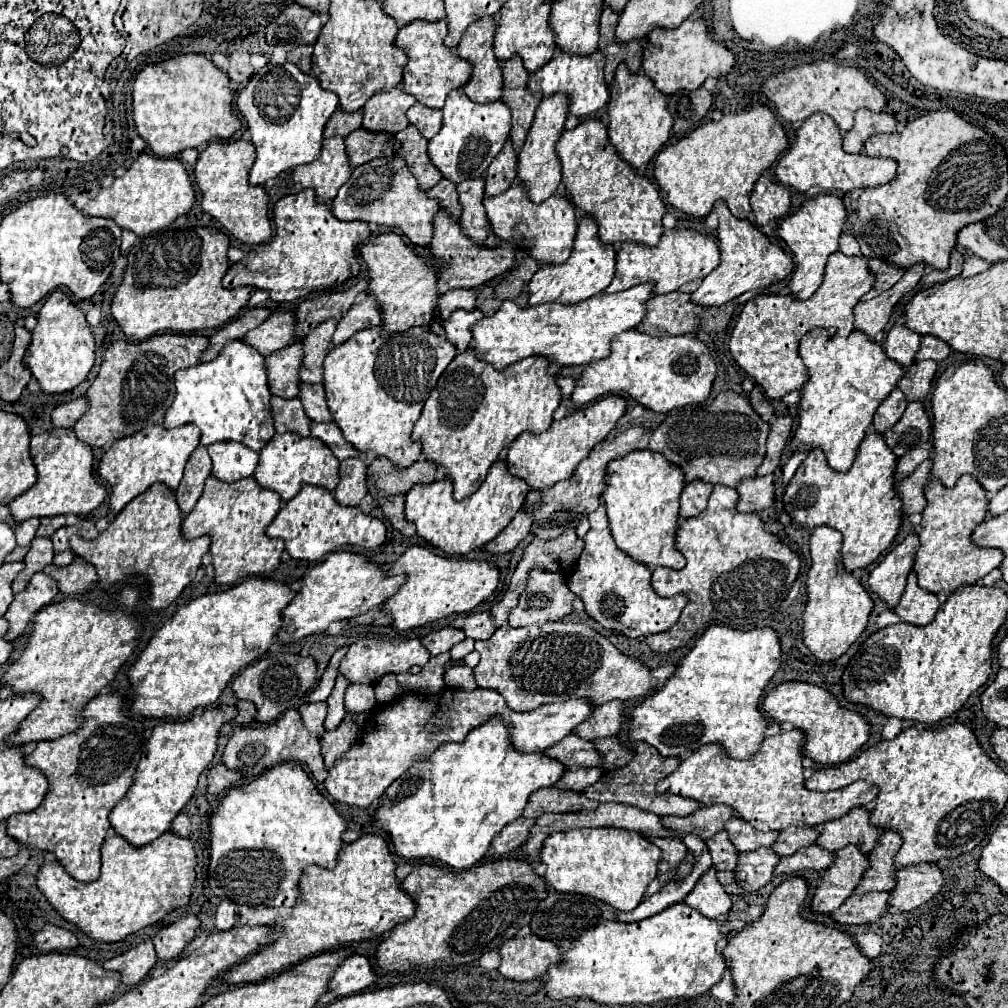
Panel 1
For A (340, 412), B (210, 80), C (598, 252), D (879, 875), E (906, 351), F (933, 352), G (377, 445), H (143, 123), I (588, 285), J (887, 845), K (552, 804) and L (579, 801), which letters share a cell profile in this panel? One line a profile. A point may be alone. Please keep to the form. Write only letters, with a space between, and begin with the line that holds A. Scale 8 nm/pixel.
A G
B H
C I
D J
E
F
K L

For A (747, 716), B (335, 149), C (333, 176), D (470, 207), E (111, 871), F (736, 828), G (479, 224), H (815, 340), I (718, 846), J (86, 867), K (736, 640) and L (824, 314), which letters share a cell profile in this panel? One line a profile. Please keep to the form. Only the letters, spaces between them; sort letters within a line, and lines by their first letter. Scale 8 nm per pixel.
A K
B C
D G
E
F
H
I
J
L

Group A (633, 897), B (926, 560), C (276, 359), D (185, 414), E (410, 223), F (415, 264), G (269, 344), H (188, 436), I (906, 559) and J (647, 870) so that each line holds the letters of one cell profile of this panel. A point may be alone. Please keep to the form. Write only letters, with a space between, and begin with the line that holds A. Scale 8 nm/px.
A J
B
C
D
E
F
G
H
I

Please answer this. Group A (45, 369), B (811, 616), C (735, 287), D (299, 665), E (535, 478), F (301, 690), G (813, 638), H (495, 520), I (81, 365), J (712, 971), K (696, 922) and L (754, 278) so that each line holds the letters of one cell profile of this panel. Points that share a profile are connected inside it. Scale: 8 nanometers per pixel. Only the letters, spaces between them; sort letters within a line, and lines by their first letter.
A I
B G
C L
D F
E
H
J K

